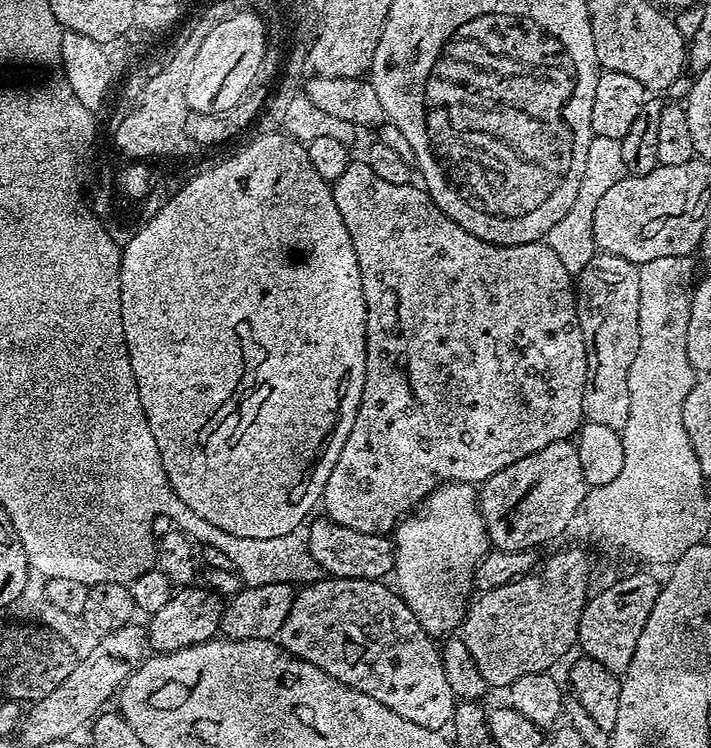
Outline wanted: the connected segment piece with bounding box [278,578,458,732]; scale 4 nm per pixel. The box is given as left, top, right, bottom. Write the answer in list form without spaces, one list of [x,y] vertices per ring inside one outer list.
[[[323,578],[301,587],[295,593],[286,622],[282,622],[278,643],[292,656],[330,674],[330,678],[374,698],[374,702],[382,702],[382,706],[394,710],[394,714],[406,718],[406,722],[440,732],[451,725],[458,703],[443,670],[441,649],[432,645],[435,644],[433,637],[416,621],[395,591],[386,585],[378,580]]]

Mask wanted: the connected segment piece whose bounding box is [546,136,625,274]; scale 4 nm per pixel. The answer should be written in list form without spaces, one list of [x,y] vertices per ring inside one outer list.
[[[593,136],[590,150],[586,150],[586,170],[582,170],[582,182],[578,186],[578,198],[574,198],[574,206],[570,206],[566,226],[557,226],[548,231],[546,243],[558,254],[562,266],[573,274],[578,274],[590,262],[590,258],[597,255],[595,236],[592,233],[594,214],[599,199],[606,190],[610,190],[621,177],[625,175],[622,162],[622,146],[614,138]]]

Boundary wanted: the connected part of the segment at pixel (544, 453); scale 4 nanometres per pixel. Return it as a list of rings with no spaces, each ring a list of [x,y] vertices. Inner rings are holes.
[[[571,439],[550,442],[550,446],[542,446],[542,450],[534,450],[534,454],[526,454],[526,458],[518,458],[518,462],[510,462],[502,470],[498,470],[485,480],[478,488],[480,513],[488,531],[488,543],[497,552],[526,552],[539,549],[539,544],[548,544],[556,540],[572,524],[576,515],[581,515],[586,504],[589,486],[582,478],[582,461],[578,458],[578,450]]]

